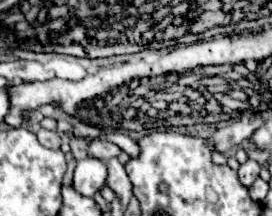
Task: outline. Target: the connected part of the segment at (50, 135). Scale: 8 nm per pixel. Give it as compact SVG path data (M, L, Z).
M40 128L40 130L38 130L38 140L40 140L40 144L46 146L46 148L52 148L52 150L58 150L58 148L60 148L60 136L58 136L56 132L52 132L52 130Z

